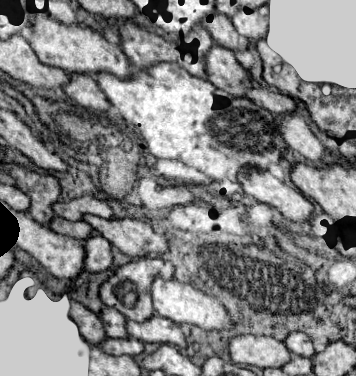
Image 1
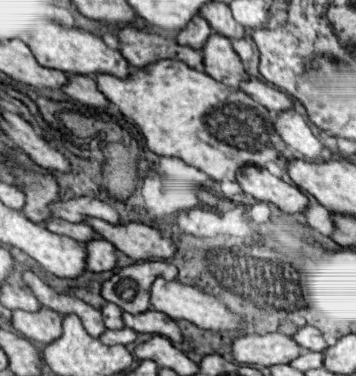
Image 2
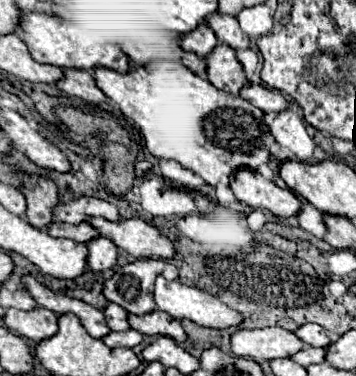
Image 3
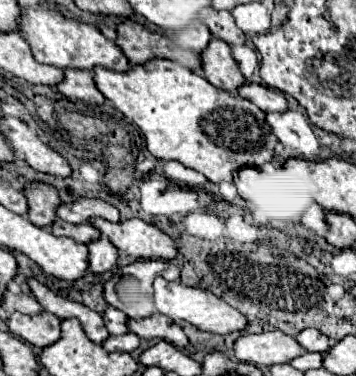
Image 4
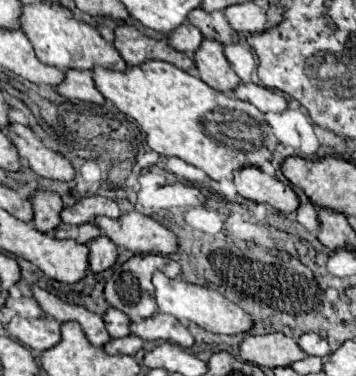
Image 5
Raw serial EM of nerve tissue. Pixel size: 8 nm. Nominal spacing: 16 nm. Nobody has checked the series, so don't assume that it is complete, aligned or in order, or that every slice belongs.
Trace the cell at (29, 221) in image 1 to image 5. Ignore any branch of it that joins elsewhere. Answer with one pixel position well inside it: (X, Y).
(65, 261)

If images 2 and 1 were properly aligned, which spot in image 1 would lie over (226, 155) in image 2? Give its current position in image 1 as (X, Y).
(227, 156)

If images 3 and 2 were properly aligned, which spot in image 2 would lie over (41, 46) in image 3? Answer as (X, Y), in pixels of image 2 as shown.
(44, 50)

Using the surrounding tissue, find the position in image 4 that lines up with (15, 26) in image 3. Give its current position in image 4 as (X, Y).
(19, 25)

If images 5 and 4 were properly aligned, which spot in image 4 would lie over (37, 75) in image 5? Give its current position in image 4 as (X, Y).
(33, 74)

